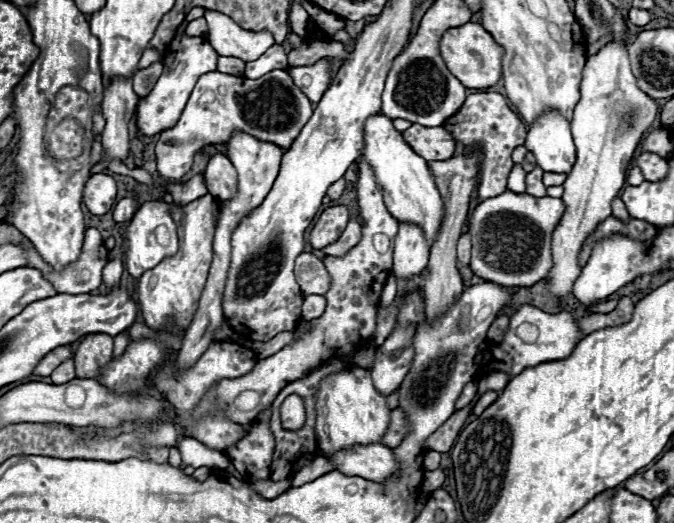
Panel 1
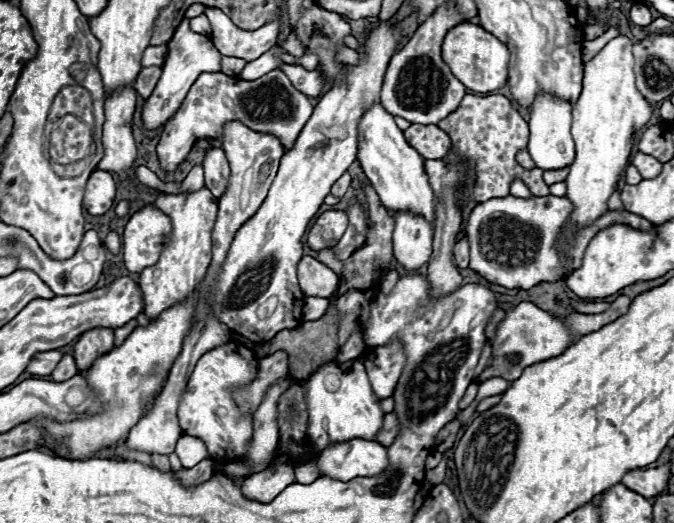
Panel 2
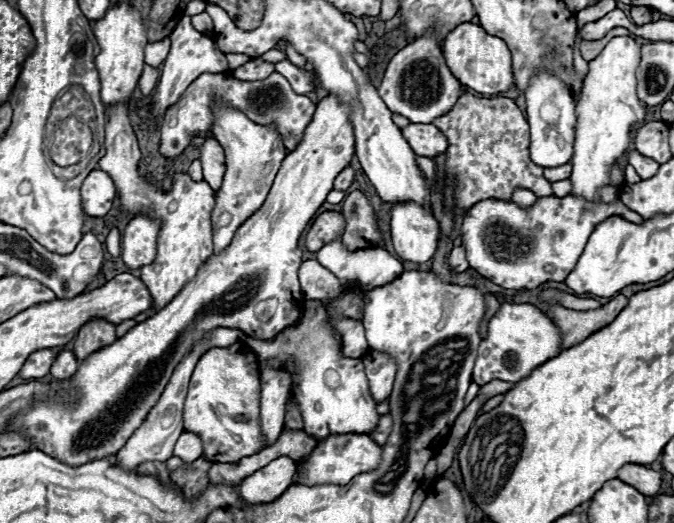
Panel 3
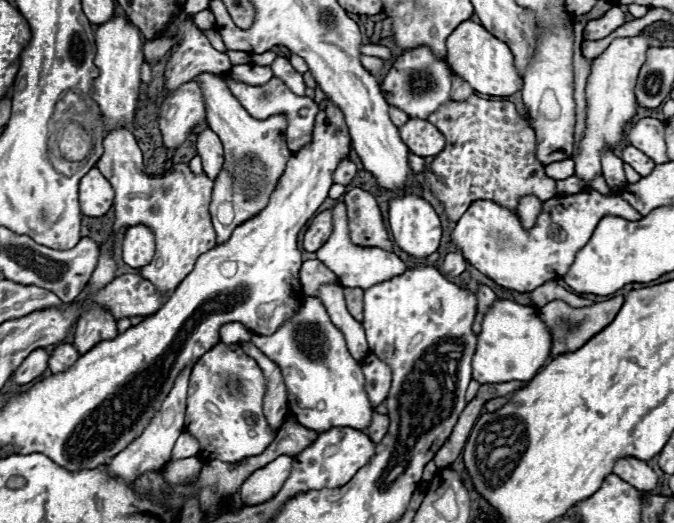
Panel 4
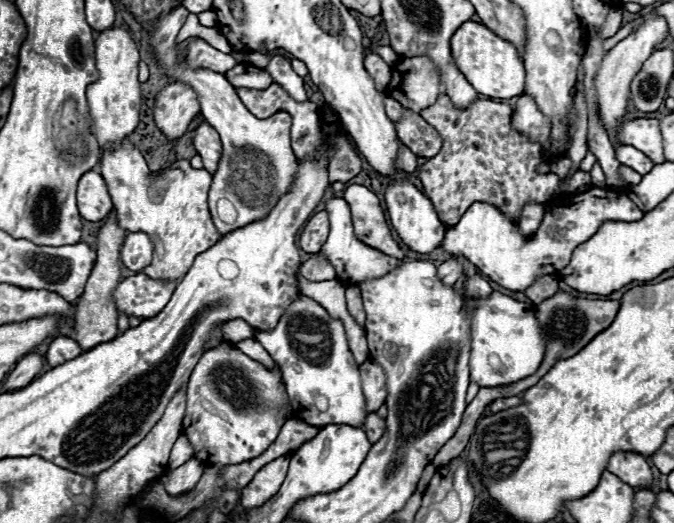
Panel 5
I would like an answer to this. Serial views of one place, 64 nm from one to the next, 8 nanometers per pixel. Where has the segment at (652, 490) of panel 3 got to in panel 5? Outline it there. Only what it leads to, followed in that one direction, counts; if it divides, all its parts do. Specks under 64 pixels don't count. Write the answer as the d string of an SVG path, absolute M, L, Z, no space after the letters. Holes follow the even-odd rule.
M614 452L608 460L608 470L612 474L616 474L622 482L630 484L630 486L646 486L652 482L652 470L648 466L648 462L642 458L642 456L634 456L634 452Z

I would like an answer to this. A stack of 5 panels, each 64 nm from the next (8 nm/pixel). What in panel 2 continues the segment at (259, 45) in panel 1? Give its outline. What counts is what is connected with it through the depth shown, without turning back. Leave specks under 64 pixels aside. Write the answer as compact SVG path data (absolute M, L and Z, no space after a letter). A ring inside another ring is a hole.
M206 8L204 12L212 24L212 42L214 46L224 54L224 56L236 56L244 60L256 60L264 52L276 46L280 28L286 20L290 20L288 12L284 10L280 18L264 24L262 28L248 32L240 30L238 26L232 24L232 20L218 8Z

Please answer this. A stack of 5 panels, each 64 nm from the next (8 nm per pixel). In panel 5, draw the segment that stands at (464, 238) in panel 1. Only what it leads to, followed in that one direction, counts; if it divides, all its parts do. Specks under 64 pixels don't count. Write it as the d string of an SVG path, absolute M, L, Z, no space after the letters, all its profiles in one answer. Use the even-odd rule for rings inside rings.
M456 258L446 260L438 266L438 278L442 280L444 286L454 286L454 282L462 276L462 266L458 264Z

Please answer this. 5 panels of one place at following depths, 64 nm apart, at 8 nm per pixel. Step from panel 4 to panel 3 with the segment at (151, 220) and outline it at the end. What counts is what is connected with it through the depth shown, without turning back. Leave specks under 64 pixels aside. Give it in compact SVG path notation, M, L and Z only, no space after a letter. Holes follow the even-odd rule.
M120 104L116 108L108 108L106 114L106 154L100 158L98 168L110 174L110 178L114 180L120 198L120 212L130 218L148 216L152 220L160 220L162 224L158 234L156 260L150 266L144 266L140 276L154 298L154 310L160 310L164 308L164 304L168 304L168 300L172 300L172 296L176 296L176 292L180 292L180 288L196 274L198 266L214 252L210 224L214 190L206 180L194 182L186 172L178 172L172 176L170 190L161 190L158 182L148 182L138 170L142 152L128 120L128 106ZM117 228L110 230L107 235L105 245L107 251L114 257L121 255L121 233Z

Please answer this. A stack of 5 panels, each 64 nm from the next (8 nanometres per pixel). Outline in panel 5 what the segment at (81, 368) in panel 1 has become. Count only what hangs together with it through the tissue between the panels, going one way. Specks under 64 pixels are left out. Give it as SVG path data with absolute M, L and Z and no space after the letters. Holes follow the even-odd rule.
M112 210L106 224L96 234L96 262L86 282L86 290L76 302L76 342L84 350L90 350L102 342L110 342L112 338L118 336L118 328L116 328L118 310L114 302L114 290L120 282L120 246L124 238L126 238L126 230L118 224L116 210Z

